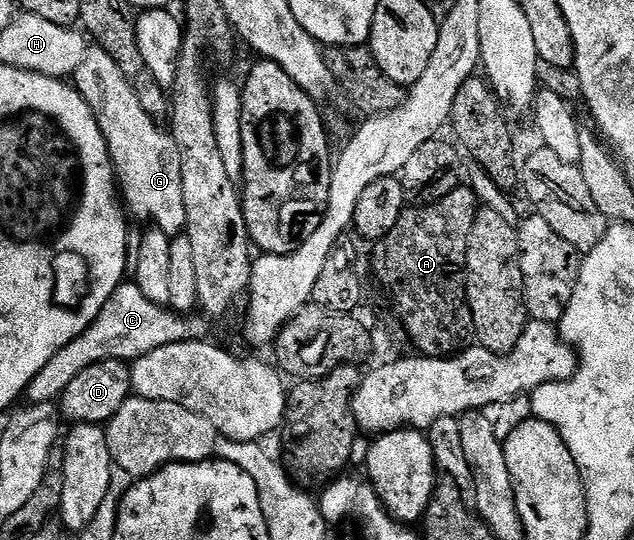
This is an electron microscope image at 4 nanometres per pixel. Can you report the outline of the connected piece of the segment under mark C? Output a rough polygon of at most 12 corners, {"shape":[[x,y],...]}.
{"shape":[[121,283],[26,390],[55,402],[86,367],[209,336]]}

